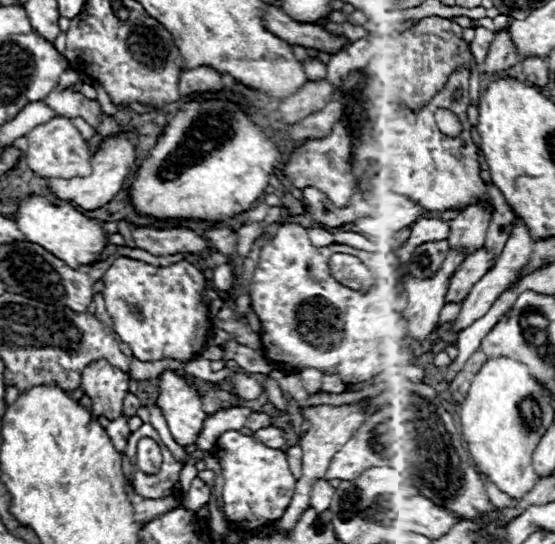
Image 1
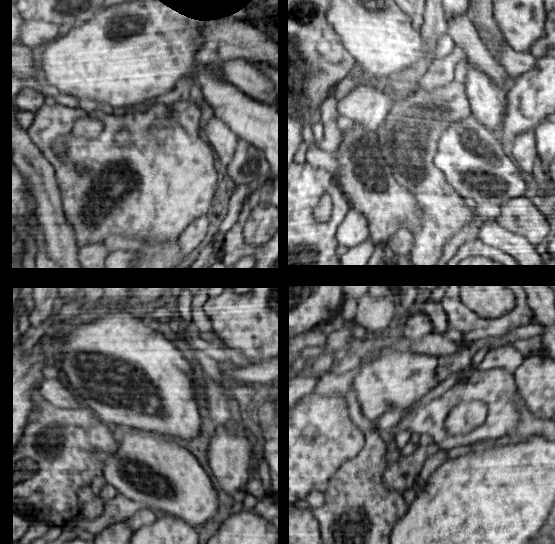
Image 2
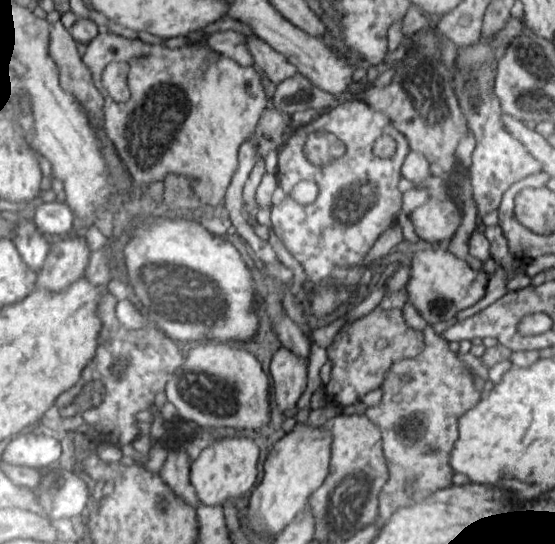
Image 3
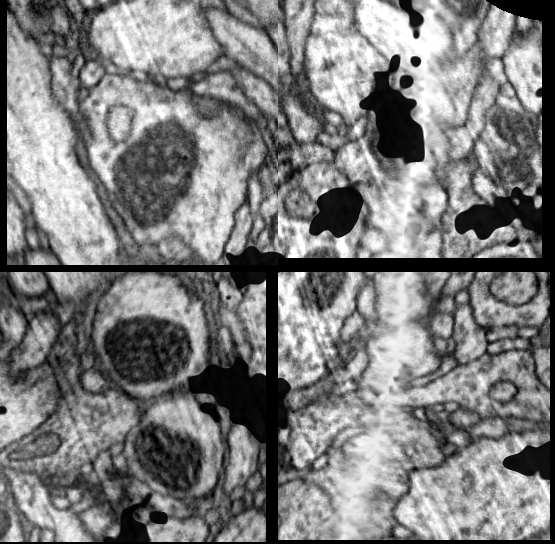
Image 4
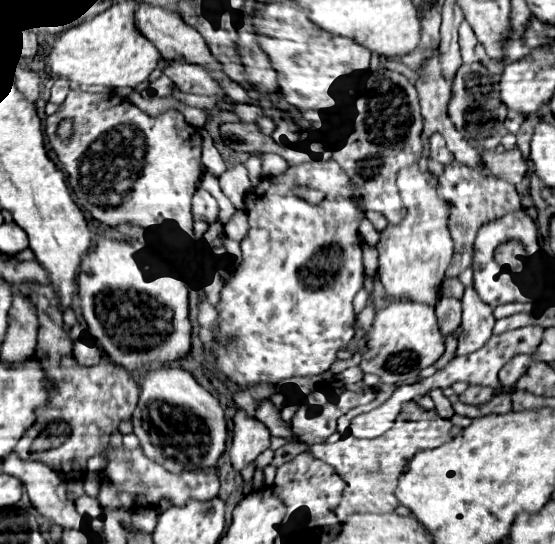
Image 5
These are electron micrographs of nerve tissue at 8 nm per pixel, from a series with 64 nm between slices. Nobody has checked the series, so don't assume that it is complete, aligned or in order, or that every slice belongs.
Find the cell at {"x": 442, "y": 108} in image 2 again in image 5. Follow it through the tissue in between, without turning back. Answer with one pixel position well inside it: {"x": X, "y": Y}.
{"x": 472, "y": 199}

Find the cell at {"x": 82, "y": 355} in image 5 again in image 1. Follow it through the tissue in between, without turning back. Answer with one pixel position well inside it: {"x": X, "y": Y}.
{"x": 202, "y": 79}

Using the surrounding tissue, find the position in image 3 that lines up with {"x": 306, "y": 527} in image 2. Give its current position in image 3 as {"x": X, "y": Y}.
{"x": 368, "y": 427}

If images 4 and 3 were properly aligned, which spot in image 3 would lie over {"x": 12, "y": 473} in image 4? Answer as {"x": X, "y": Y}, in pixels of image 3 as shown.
{"x": 66, "y": 431}

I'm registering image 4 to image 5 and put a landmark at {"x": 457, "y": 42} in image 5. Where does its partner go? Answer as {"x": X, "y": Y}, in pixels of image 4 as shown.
{"x": 488, "y": 78}

